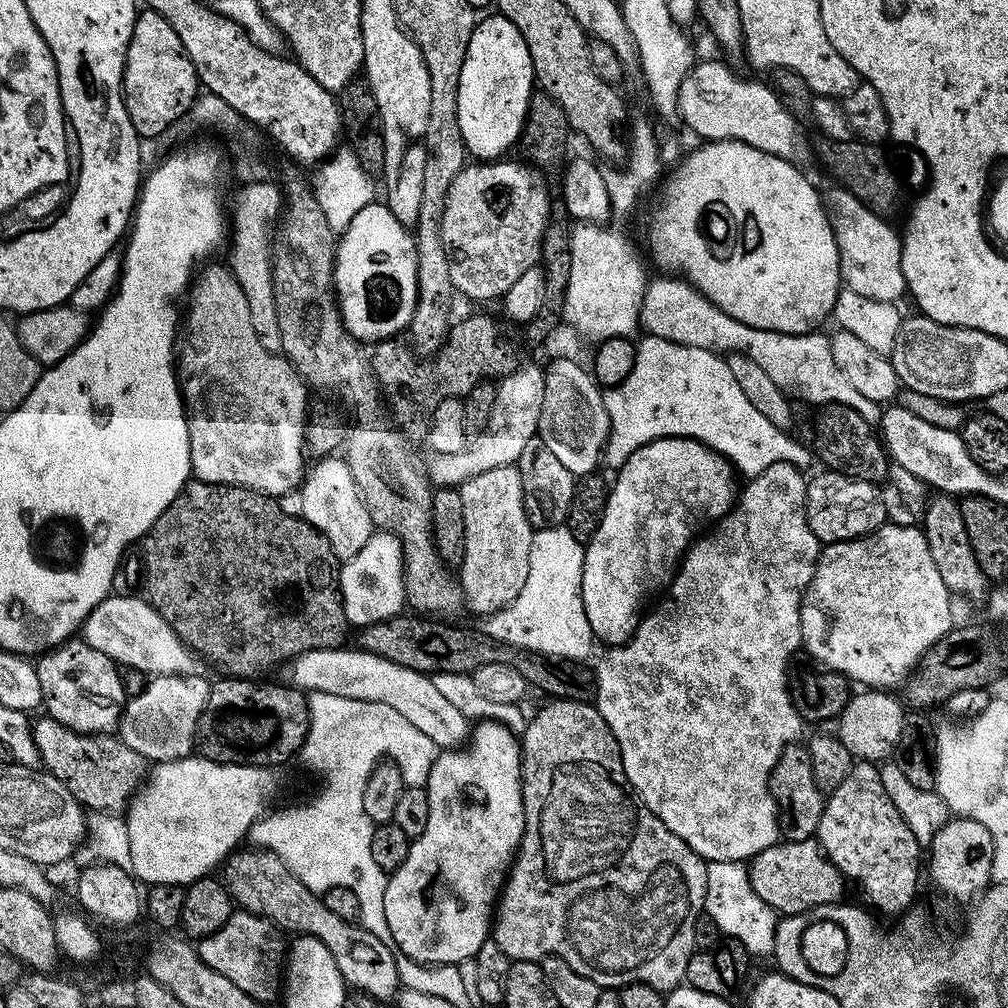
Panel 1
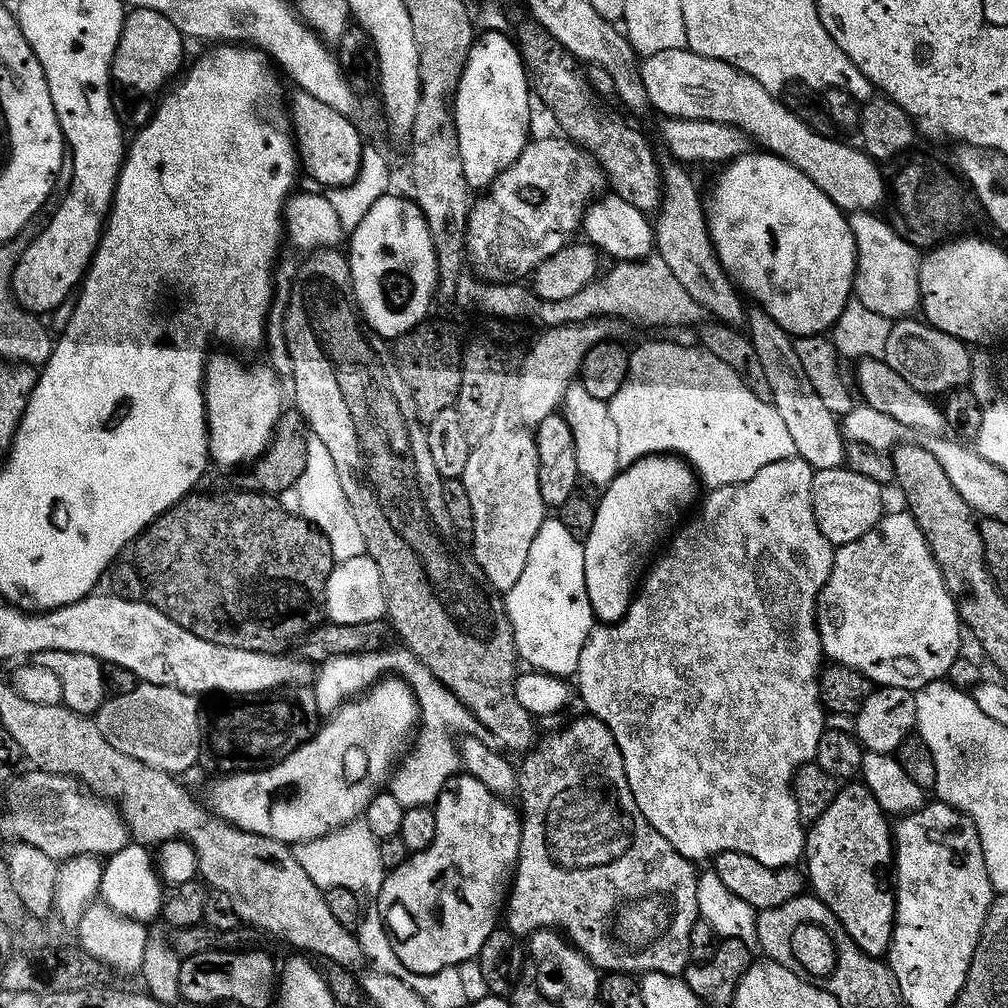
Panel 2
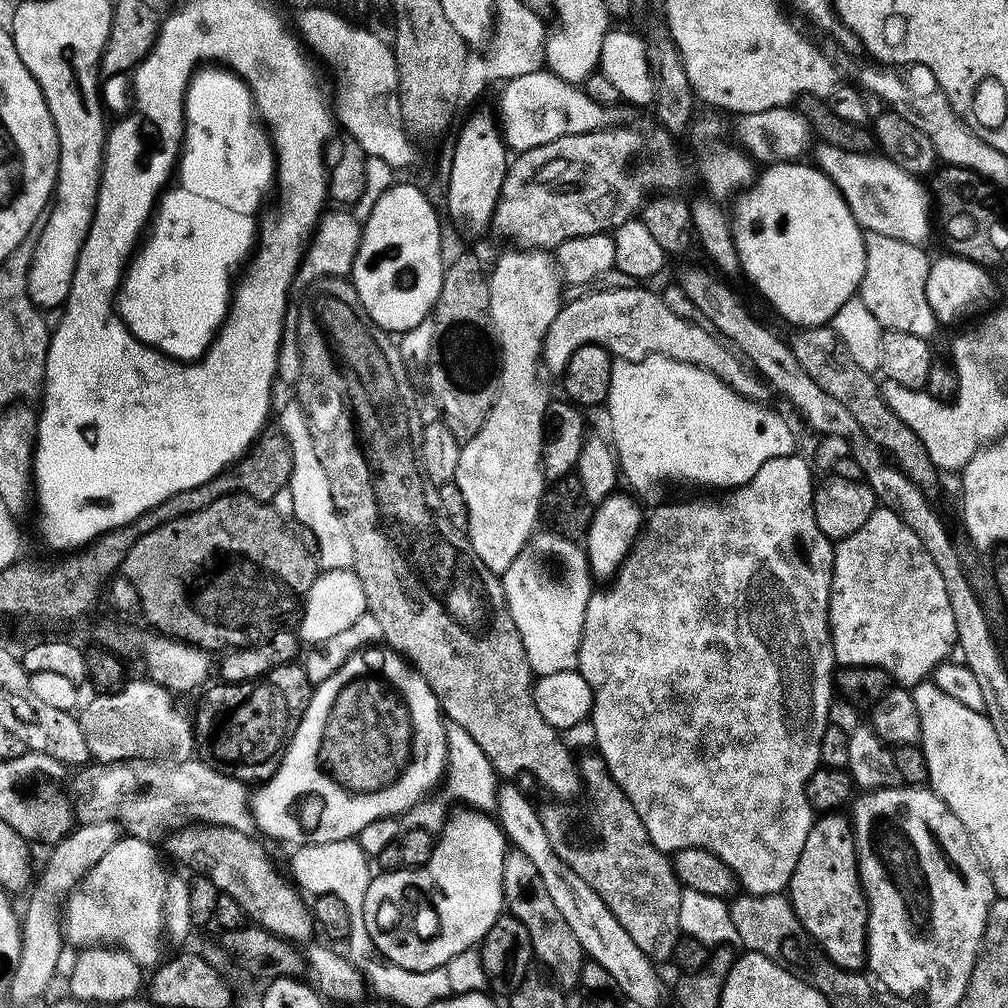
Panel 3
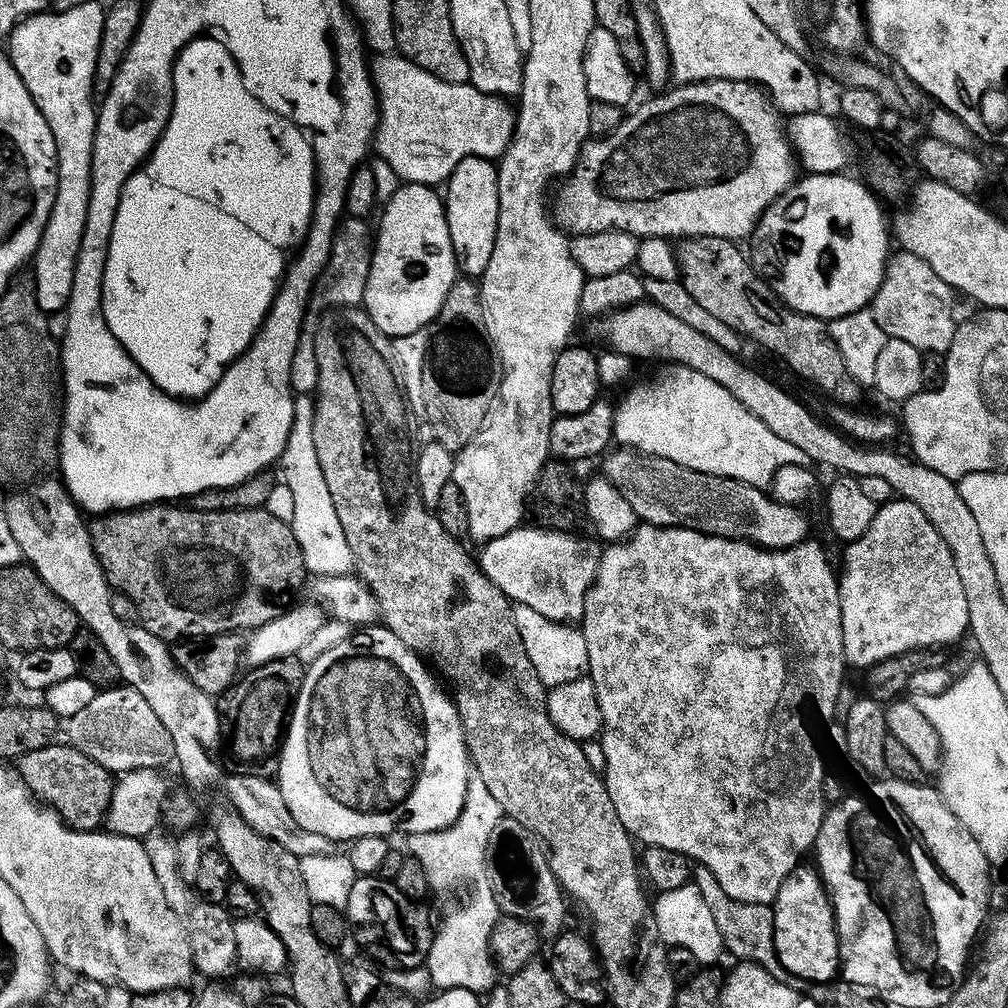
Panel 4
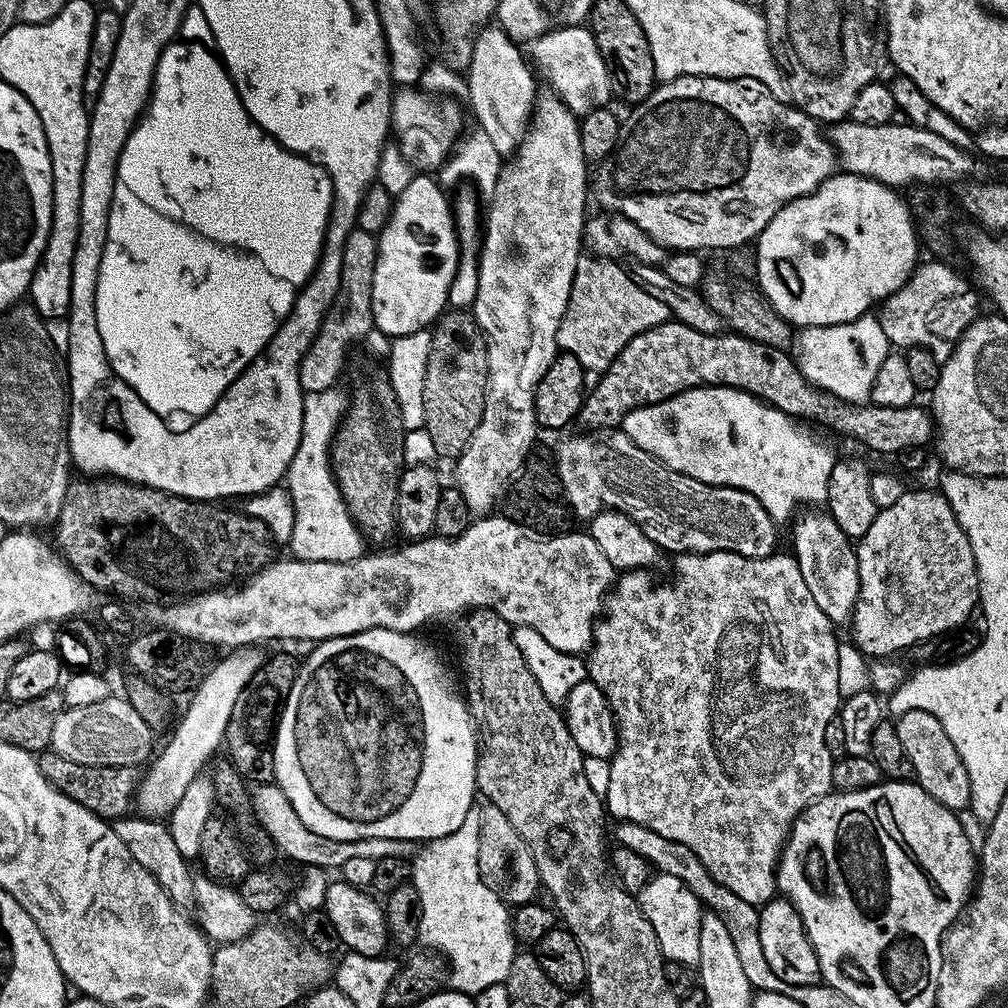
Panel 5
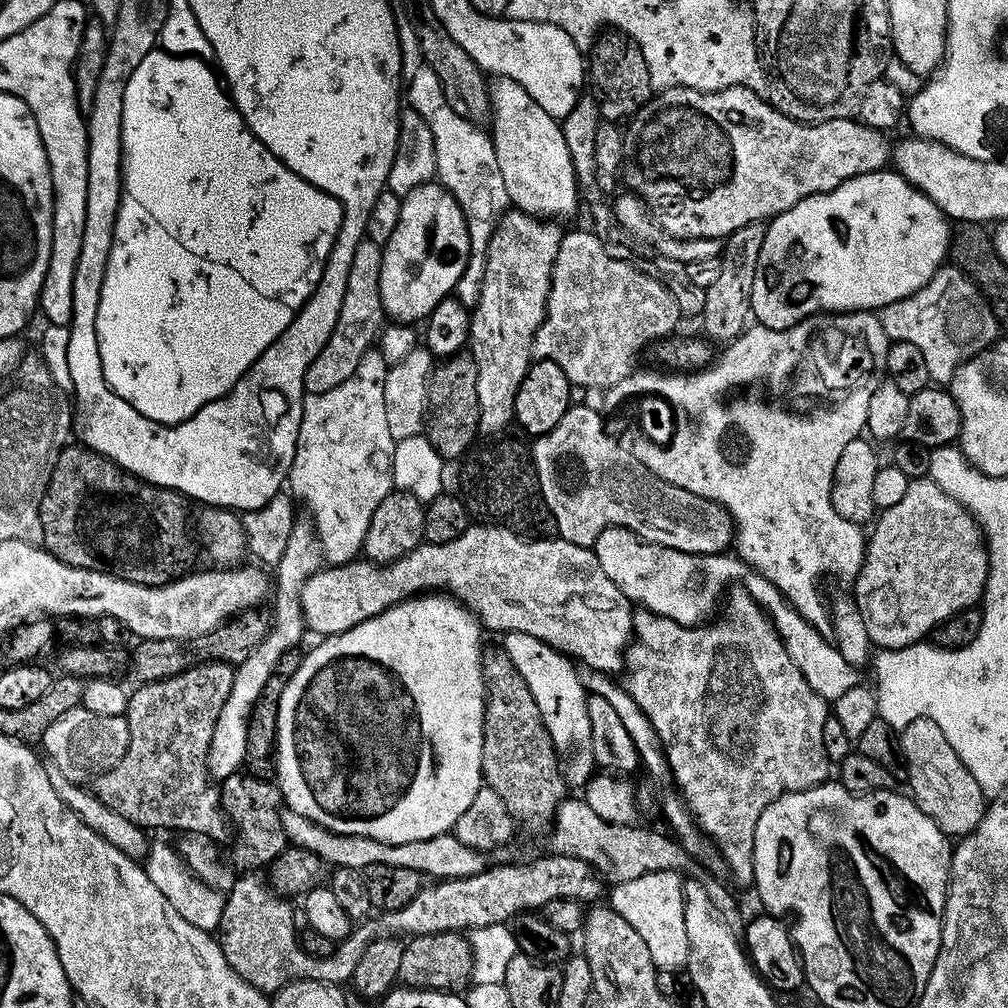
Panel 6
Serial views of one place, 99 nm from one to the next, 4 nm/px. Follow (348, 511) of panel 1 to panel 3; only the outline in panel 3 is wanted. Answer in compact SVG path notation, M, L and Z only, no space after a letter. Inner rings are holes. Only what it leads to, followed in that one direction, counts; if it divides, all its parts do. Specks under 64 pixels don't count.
M299 402L286 405L280 412L280 420L279 431L283 433L289 444L290 454L293 455L293 472L287 484L290 494L294 494L292 516L299 524L305 524L314 534L316 555L321 569L329 572L343 568L351 569L354 562L354 546L350 546L350 534L346 534L346 526L334 506L326 470L322 470L322 462L318 462L314 454L314 438L310 438L304 405Z

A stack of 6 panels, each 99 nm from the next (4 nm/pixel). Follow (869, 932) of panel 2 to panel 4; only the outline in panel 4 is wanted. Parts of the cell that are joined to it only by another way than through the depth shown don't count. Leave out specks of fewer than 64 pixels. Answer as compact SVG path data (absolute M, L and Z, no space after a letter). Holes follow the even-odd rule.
M797 866L778 886L778 894L770 905L774 926L774 946L779 967L784 967L792 976L808 980L812 984L826 984L837 979L840 972L840 943L836 937L836 915L832 913L832 902L824 881L818 878L815 867Z

